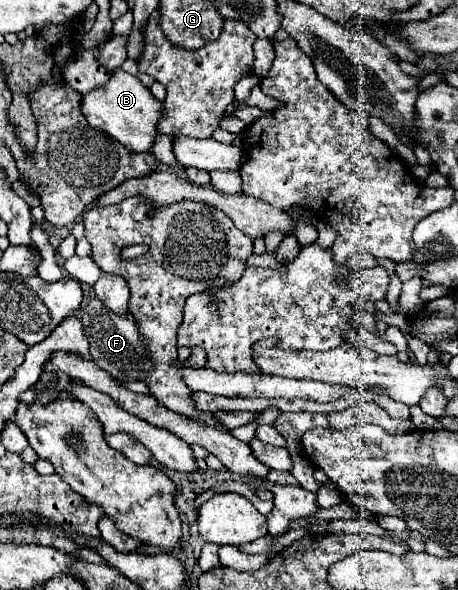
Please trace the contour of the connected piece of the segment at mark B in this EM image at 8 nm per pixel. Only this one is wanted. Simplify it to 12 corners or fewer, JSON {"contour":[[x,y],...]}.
{"contour":[[118,68],[82,94],[82,114],[128,150],[148,152],[162,104]]}

